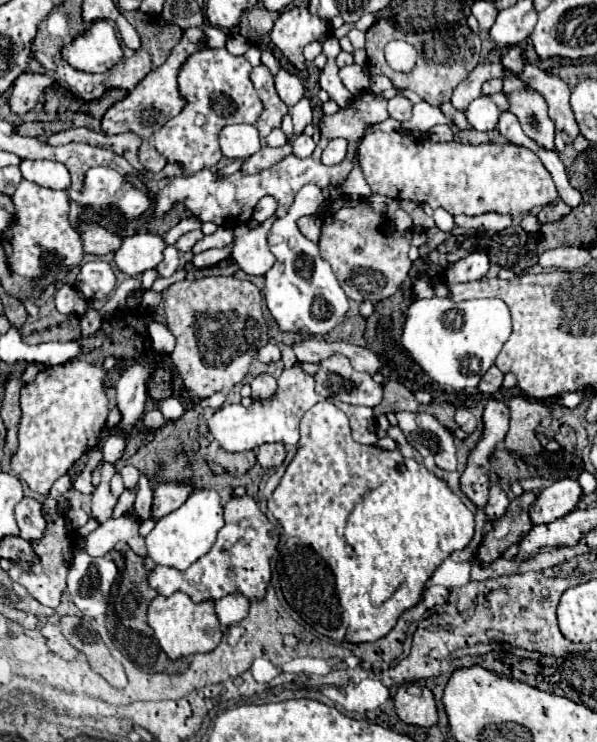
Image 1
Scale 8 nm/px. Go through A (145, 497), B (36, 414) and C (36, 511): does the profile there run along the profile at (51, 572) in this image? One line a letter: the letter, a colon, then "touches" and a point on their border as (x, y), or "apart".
A: apart
B: touches (56, 480)
C: touches (46, 525)

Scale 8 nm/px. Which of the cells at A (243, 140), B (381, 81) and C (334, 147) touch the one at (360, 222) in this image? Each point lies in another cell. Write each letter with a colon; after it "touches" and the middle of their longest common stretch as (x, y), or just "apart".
A: apart
B: apart
C: apart

